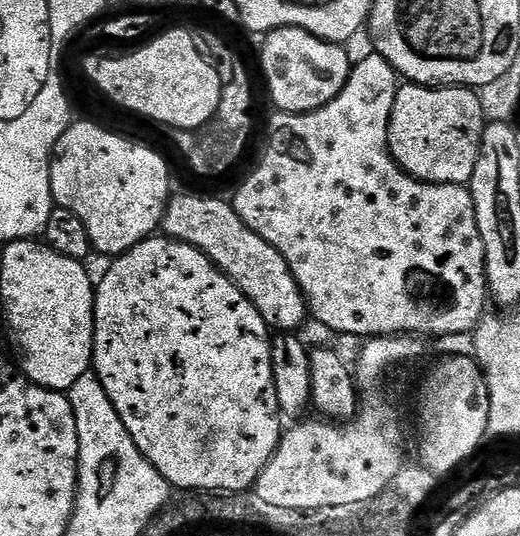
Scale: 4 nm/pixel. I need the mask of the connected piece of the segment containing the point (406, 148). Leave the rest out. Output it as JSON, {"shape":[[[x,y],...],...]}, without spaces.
{"shape":[[[401,84],[397,87],[395,108],[391,108],[389,151],[392,152],[397,165],[418,182],[433,182],[437,186],[443,184],[463,186],[468,184],[475,172],[475,164],[481,151],[481,133],[484,132],[486,125],[483,108],[472,89],[463,86],[434,88]]]}

